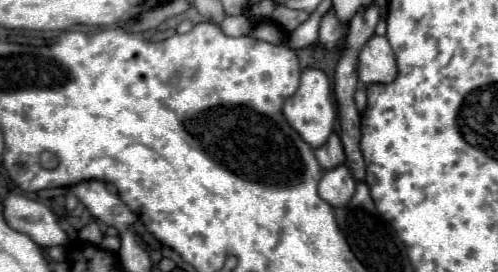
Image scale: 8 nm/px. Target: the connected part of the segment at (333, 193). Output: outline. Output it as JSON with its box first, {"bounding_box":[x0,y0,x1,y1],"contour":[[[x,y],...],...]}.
{"bounding_box":[319,166,355,208],"contour":[[[337,166],[333,170],[327,170],[319,182],[319,196],[331,206],[331,208],[343,208],[347,200],[355,194],[355,180],[349,174],[345,166]]]}

